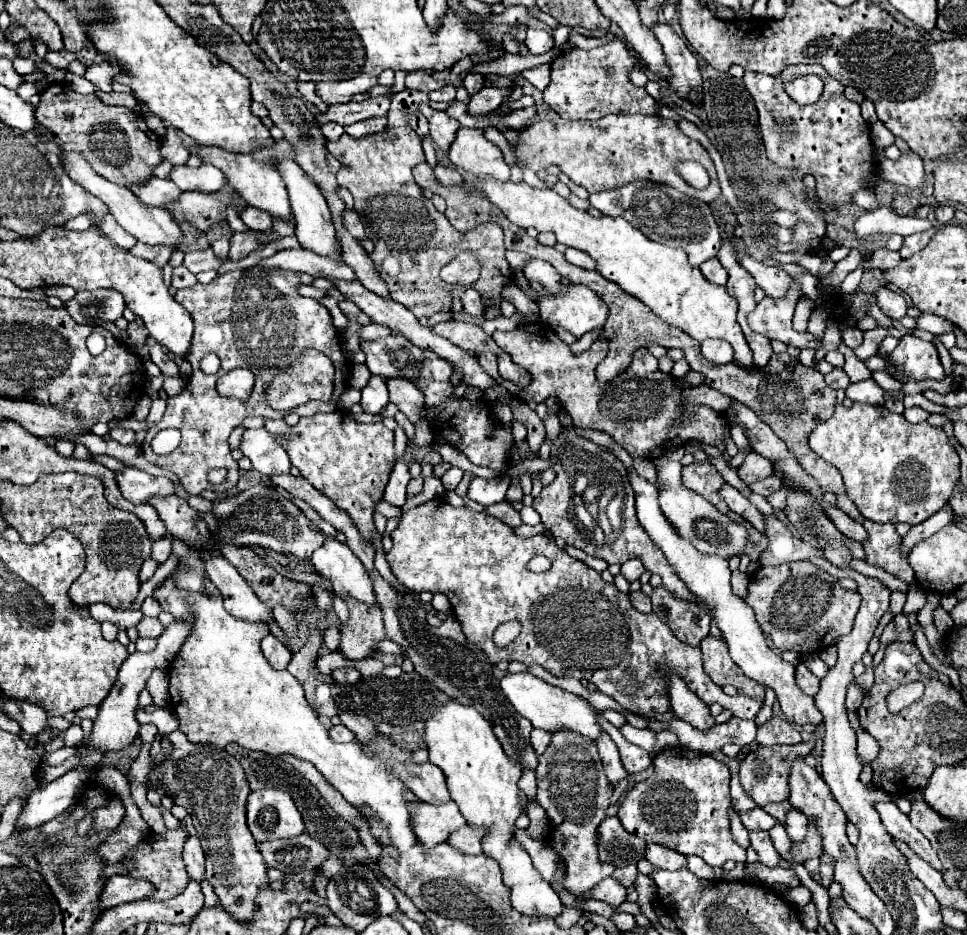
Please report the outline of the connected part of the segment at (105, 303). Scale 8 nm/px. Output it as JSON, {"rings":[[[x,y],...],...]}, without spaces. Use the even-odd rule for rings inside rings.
{"rings":[[[92,290],[78,292],[70,302],[66,302],[68,314],[78,324],[90,324],[90,320],[114,322],[122,316],[126,304],[124,298],[114,290]]]}

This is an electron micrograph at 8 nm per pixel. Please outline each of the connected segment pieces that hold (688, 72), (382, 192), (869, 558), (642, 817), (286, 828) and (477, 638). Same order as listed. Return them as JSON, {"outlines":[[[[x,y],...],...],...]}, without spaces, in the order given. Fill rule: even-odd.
{"outlines":[[[[656,22],[652,28],[654,28],[656,38],[662,44],[666,62],[672,68],[672,74],[674,74],[674,78],[668,80],[668,86],[680,98],[686,98],[684,94],[690,88],[694,88],[696,92],[702,94],[702,76],[700,76],[700,70],[698,70],[698,60],[694,58],[694,54],[686,46],[686,42],[674,32],[674,28],[670,24]]],[[[386,128],[360,140],[344,134],[340,140],[328,142],[328,150],[342,164],[338,170],[338,184],[352,192],[354,210],[360,212],[366,234],[374,242],[374,254],[370,258],[376,270],[382,270],[386,256],[394,256],[400,262],[398,276],[388,276],[386,272],[380,272],[380,276],[388,284],[390,296],[406,306],[416,318],[450,312],[452,298],[462,295],[463,287],[444,287],[446,284],[438,276],[438,272],[462,250],[478,250],[482,272],[472,288],[480,294],[500,292],[504,286],[512,284],[512,272],[504,258],[504,236],[498,224],[486,222],[484,226],[462,234],[450,226],[442,212],[434,208],[432,200],[424,198],[420,186],[412,178],[412,166],[408,164],[408,160],[414,160],[414,166],[424,162],[424,150],[414,130]]],[[[864,520],[864,528],[868,532],[868,540],[864,542],[866,562],[884,568],[906,584],[914,584],[914,572],[908,560],[900,554],[900,536],[896,534],[894,524],[878,524],[872,520]]],[[[676,750],[660,752],[654,758],[654,768],[648,780],[634,784],[634,788],[622,796],[618,808],[622,826],[646,842],[672,848],[684,856],[700,856],[710,866],[722,866],[726,860],[746,862],[746,850],[740,848],[730,834],[726,812],[730,806],[730,772],[726,764],[710,754],[688,756]]],[[[276,788],[252,792],[246,804],[248,828],[256,842],[294,838],[304,832],[304,822],[292,798]]],[[[436,498],[404,512],[398,528],[390,534],[390,538],[394,546],[386,554],[386,560],[398,582],[418,594],[422,590],[446,594],[452,604],[452,612],[462,626],[464,636],[468,638],[468,642],[476,644],[476,648],[480,648],[492,664],[498,664],[500,660],[508,662],[518,660],[522,664],[540,664],[550,674],[560,678],[574,676],[578,680],[586,680],[598,692],[612,696],[626,710],[640,716],[670,710],[664,688],[666,686],[662,674],[664,668],[674,668],[686,680],[690,690],[696,692],[698,698],[702,698],[702,702],[706,704],[718,702],[722,708],[730,710],[736,718],[754,720],[756,714],[764,708],[764,700],[756,700],[744,694],[736,696],[724,694],[722,688],[716,686],[704,674],[700,648],[692,648],[680,642],[672,634],[672,630],[664,622],[660,622],[652,612],[650,614],[638,612],[630,604],[628,594],[618,592],[614,584],[606,584],[598,572],[590,570],[584,562],[578,562],[572,556],[568,556],[566,550],[560,550],[552,540],[548,540],[548,536],[518,538],[508,524],[486,512],[480,514],[470,510],[468,506],[454,508],[444,498]],[[538,554],[546,556],[552,562],[552,568],[548,572],[536,574],[528,570],[530,558]],[[508,620],[518,620],[522,624],[522,632],[510,646],[498,648],[492,642],[492,634],[500,624]]]]}

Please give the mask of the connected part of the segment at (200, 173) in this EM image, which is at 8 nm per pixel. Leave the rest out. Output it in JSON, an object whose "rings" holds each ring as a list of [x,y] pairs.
{"rings":[[[202,164],[200,168],[190,168],[190,166],[174,166],[170,172],[170,180],[180,188],[180,190],[196,190],[196,192],[218,192],[226,184],[224,174],[212,166],[212,164]]]}

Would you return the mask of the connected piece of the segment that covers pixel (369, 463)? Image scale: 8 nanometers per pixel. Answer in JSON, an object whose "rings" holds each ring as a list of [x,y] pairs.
{"rings":[[[348,412],[316,414],[312,418],[300,418],[288,438],[276,436],[286,448],[292,466],[322,494],[330,496],[334,504],[350,514],[360,534],[372,542],[376,534],[372,512],[374,504],[382,498],[390,470],[394,466],[394,432],[382,422],[358,424]]]}

